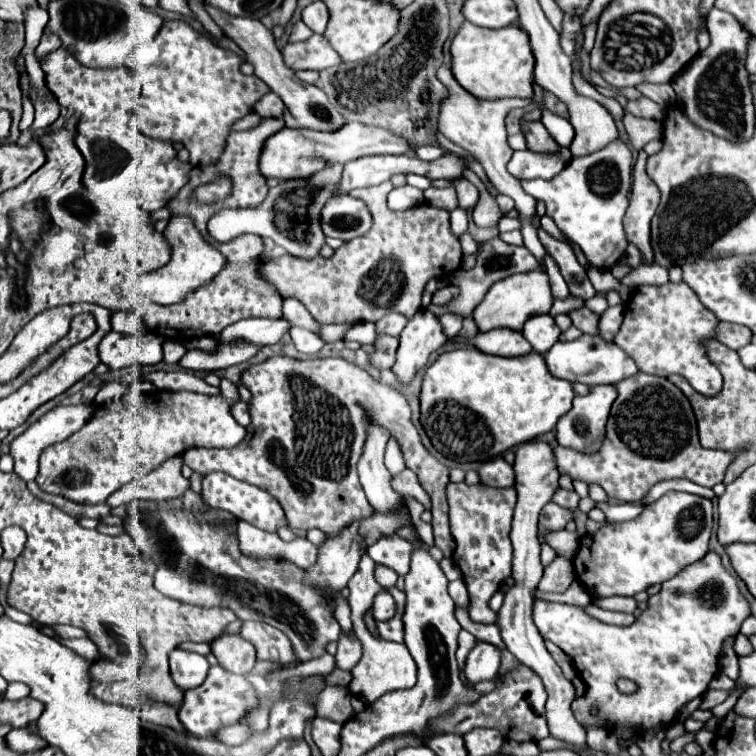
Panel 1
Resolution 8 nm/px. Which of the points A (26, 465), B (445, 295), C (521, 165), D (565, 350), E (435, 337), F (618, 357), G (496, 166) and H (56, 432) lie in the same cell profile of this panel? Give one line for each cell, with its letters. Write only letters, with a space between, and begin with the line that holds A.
A H
B
C
D F
E
G

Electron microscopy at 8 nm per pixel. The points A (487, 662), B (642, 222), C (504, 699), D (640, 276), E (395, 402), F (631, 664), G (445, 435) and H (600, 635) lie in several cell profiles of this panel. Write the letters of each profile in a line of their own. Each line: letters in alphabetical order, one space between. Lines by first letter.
A
B
C
D
E
F H
G

